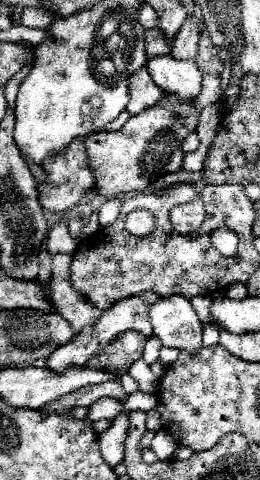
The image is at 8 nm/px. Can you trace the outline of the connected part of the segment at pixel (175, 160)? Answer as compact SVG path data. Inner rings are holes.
M165 94L161 106L131 116L129 122L119 132L109 134L89 134L85 138L87 166L95 174L95 192L113 198L115 194L145 190L157 178L177 172L183 162L181 144L189 132L195 132L199 116L195 114L195 104L181 104L175 96Z

